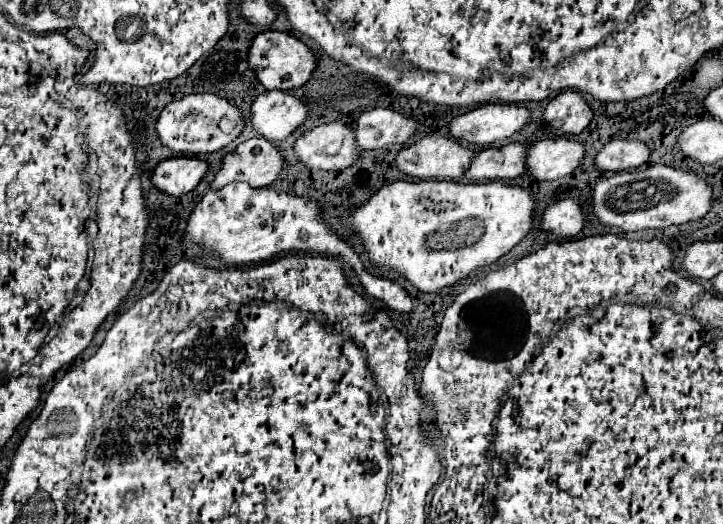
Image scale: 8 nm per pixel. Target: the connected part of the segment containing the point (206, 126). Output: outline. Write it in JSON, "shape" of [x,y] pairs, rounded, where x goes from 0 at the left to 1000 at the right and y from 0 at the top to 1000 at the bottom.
{"shape":[[[292,177],[253,181],[250,189],[237,193],[234,200],[225,204],[214,235],[214,250],[228,281],[234,281],[239,292],[270,292],[270,296],[303,288],[306,281],[317,277],[333,254],[333,246],[336,246],[333,212],[317,193]]]}

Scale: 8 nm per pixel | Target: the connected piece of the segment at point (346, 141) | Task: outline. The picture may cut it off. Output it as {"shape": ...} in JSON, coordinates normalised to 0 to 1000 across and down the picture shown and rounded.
{"shape":[[[474,231],[438,239],[427,250],[419,250],[405,273],[405,288],[425,323],[450,326],[472,326],[497,300],[491,254]]]}

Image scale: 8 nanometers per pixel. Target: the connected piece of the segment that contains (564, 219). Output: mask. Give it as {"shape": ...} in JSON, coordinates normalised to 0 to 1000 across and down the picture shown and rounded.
{"shape":[[[793,380],[765,384],[751,399],[748,414],[748,441],[765,445],[770,452],[795,452],[806,437],[809,414],[804,395]]]}

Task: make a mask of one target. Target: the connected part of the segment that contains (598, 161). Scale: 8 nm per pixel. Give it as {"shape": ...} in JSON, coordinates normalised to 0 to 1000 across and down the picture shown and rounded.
{"shape":[[[851,265],[842,269],[820,303],[820,315],[831,326],[864,326],[878,323],[898,303],[898,284],[887,269],[864,269]]]}

